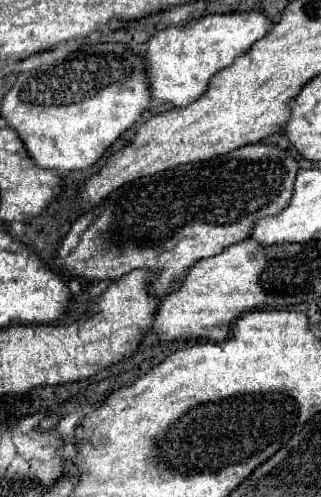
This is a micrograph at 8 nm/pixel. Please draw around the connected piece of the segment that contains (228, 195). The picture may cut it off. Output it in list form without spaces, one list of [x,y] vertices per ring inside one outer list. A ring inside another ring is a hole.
[[[248,144],[206,162],[174,166],[174,170],[164,170],[150,178],[136,178],[134,182],[114,190],[100,206],[96,206],[96,210],[82,214],[72,224],[68,236],[58,248],[56,266],[64,268],[70,276],[86,280],[118,280],[134,268],[150,268],[160,272],[154,278],[152,290],[166,296],[178,290],[198,260],[216,256],[228,246],[246,240],[250,226],[254,226],[258,218],[280,214],[290,204],[298,170],[300,162],[292,146],[280,148],[278,144]]]

